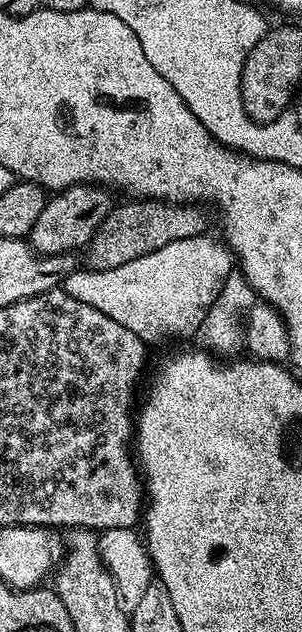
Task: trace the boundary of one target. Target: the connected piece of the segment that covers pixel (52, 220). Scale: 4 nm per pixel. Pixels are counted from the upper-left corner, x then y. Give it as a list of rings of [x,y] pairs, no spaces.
[[[93,184],[69,186],[66,190],[57,191],[53,196],[47,197],[44,212],[40,212],[36,224],[32,224],[28,239],[31,248],[45,255],[81,251],[114,209],[116,202],[110,197],[112,194],[109,189]]]

